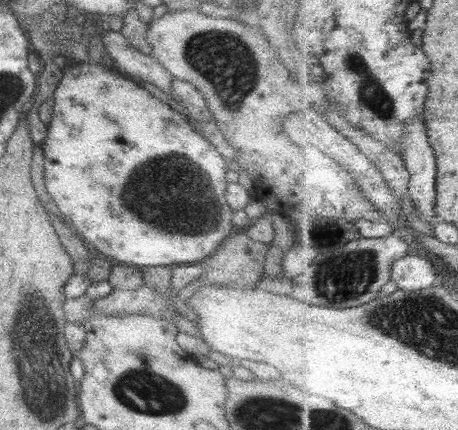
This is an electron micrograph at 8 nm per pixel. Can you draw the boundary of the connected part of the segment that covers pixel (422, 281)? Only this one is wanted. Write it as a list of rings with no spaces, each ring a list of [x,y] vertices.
[[[409,254],[393,264],[391,282],[395,282],[398,289],[422,291],[437,286],[439,274],[436,266],[426,257]]]

